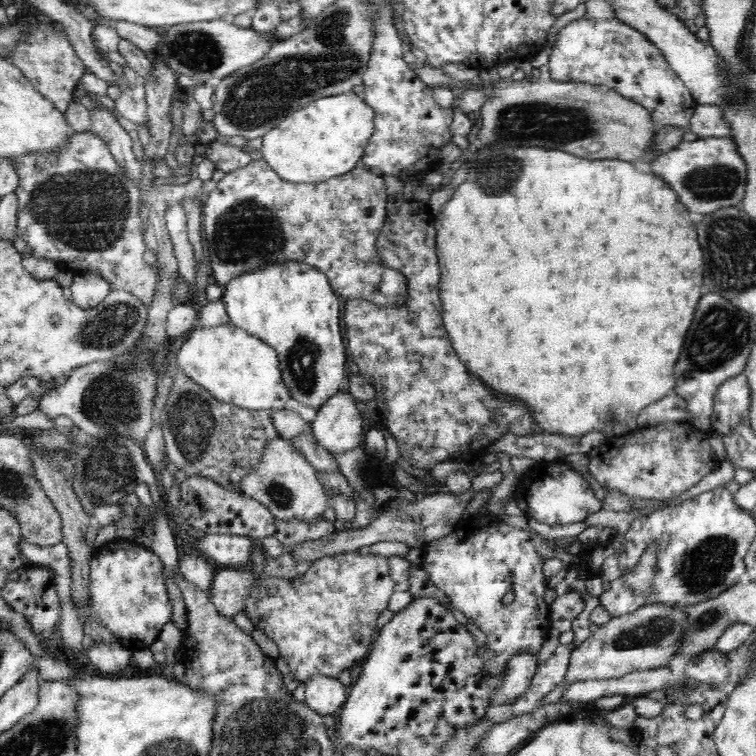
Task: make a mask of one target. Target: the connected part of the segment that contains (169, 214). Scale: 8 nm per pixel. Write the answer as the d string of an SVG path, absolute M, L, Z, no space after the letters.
M174 202L170 204L170 208L166 210L166 222L168 222L168 230L170 230L170 240L174 246L174 256L178 260L178 270L184 276L184 280L194 286L196 280L196 260L194 260L194 248L188 242L188 218L186 218L186 210L182 204Z

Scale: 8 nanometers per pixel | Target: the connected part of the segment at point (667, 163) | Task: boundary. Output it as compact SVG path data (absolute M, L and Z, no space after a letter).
M732 136L682 142L676 150L660 154L658 160L650 166L654 170L654 176L664 178L690 212L700 212L702 216L708 216L716 210L742 206L742 200L746 198L748 164L742 158L738 144Z

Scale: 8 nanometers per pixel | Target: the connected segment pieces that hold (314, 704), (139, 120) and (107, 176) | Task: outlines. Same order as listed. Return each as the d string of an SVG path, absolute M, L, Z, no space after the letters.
M314 676L306 680L306 704L316 710L320 716L332 716L342 710L346 702L346 688L340 678Z
M128 64L124 68L124 78L126 78L126 90L124 94L116 100L116 114L124 116L126 120L138 124L140 128L150 126L150 116L148 116L148 100L146 100L146 88L144 82L146 78L134 72Z
M94 130L86 134L70 134L70 142L58 150L58 160L48 162L44 172L44 156L46 154L26 154L14 158L14 166L20 176L20 186L16 194L20 198L18 204L18 236L28 244L30 254L24 258L50 258L62 270L70 270L74 274L98 274L104 278L112 290L126 290L132 296L140 298L148 308L154 304L154 298L162 284L162 274L158 264L146 262L146 240L142 236L142 218L140 218L140 184L136 184L130 176L126 176L126 168L112 156L110 146L98 138Z

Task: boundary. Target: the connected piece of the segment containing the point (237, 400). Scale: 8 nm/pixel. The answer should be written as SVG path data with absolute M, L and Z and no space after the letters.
M232 322L220 324L220 326L206 326L206 328L194 326L190 332L190 338L182 344L180 352L176 354L176 362L178 362L178 370L184 376L188 376L192 382L196 382L204 390L208 390L210 396L214 396L222 402L240 406L244 410L252 410L252 412L254 410L284 410L286 402L292 398L288 392L288 386L282 378L278 352L272 346L268 346L264 340L256 338L254 334L248 334L246 330L234 326Z

